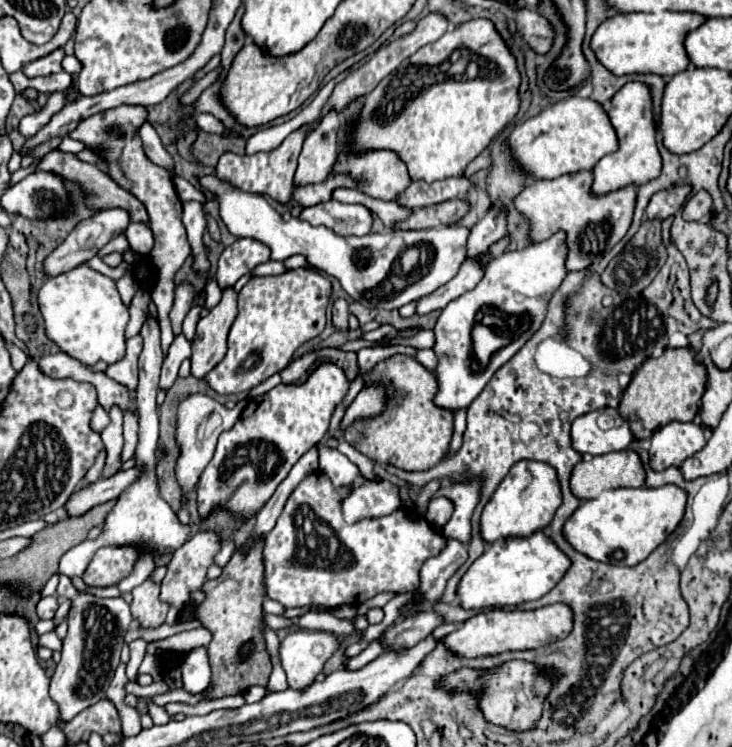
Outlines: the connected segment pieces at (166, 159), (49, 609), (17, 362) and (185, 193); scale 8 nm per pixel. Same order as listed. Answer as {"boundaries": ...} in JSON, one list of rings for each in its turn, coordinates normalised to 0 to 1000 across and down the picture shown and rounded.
{"boundaries":[[[[199,162],[199,165],[194,165],[194,170],[191,170],[189,178],[191,178],[191,186],[194,186],[194,191],[197,191],[197,205],[199,205],[199,210],[202,210],[208,218],[230,226],[232,234],[238,234],[235,210],[227,205],[224,194],[221,194],[216,178],[213,178],[213,173]]],[[[74,797],[68,799],[57,799],[49,810],[49,818],[52,818],[52,826],[55,829],[71,829],[74,826],[74,818],[79,813],[79,802]]],[[[8,459],[8,467],[14,470],[16,491],[19,491],[19,494],[30,494],[30,491],[33,491],[33,486],[38,483],[38,475],[36,475],[30,467],[25,467],[19,459]]],[[[240,236],[236,238],[236,245],[242,261],[250,272],[257,269],[270,269],[277,272],[280,269],[279,258],[260,246],[255,241]]]]}

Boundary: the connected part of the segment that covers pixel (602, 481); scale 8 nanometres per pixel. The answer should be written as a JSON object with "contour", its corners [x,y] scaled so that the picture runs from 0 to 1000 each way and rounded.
{"contour":[[[842,604],[792,617],[779,641],[781,660],[801,671],[811,668],[828,655],[842,652],[877,652],[883,647],[883,631],[869,604]]]}

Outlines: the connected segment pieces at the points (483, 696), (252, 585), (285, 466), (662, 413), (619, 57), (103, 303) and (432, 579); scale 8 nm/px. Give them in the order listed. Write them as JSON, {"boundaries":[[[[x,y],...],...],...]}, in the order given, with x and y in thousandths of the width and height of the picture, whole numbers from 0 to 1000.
{"boundaries":[[[[691,885],[672,896],[626,896],[615,904],[607,904],[601,909],[601,920],[612,928],[639,928],[650,933],[650,946],[658,952],[667,968],[699,979],[721,979],[735,971],[743,938],[765,909],[768,901],[754,893],[740,893],[724,885]]],[[[342,722],[342,738],[322,735],[303,770],[292,778],[281,778],[276,791],[281,794],[279,807],[265,813],[268,826],[281,842],[290,845],[290,861],[284,863],[284,880],[290,893],[290,925],[284,936],[309,930],[331,930],[344,917],[363,920],[372,890],[361,858],[361,818],[358,805],[363,799],[361,783],[361,722]]],[[[434,486],[421,507],[407,515],[377,515],[328,556],[314,577],[298,585],[292,614],[281,622],[270,644],[270,684],[284,689],[290,679],[306,676],[314,684],[344,692],[393,636],[399,622],[429,593],[445,585],[456,548],[470,537],[478,510],[456,486]]],[[[943,465],[907,467],[902,478],[888,478],[863,502],[861,515],[852,521],[847,537],[847,556],[861,566],[869,588],[888,588],[888,582],[915,564],[945,564],[956,548],[956,537],[964,521],[964,489],[948,481]]],[[[844,17],[831,23],[814,39],[806,63],[814,71],[817,82],[839,100],[899,98],[904,103],[915,103],[926,95],[937,95],[937,90],[943,87],[934,55],[937,47],[945,39],[954,39],[962,28],[964,23],[954,17]]],[[[117,352],[60,373],[52,392],[55,419],[63,430],[63,448],[96,478],[128,489],[131,483],[158,486],[169,475],[169,438],[175,432],[175,411],[167,406],[158,379]]],[[[615,722],[609,735],[598,743],[585,748],[574,762],[574,794],[582,805],[596,805],[604,799],[612,775],[626,764],[626,759],[639,748],[639,735],[628,727]]]]}

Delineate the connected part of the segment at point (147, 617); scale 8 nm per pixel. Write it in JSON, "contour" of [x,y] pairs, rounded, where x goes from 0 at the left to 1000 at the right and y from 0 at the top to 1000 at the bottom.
{"contour":[[[199,775],[191,786],[180,788],[183,802],[178,807],[178,818],[180,818],[180,829],[194,842],[213,842],[227,829],[230,810],[216,802],[216,794],[219,794],[219,786],[205,775]]]}

